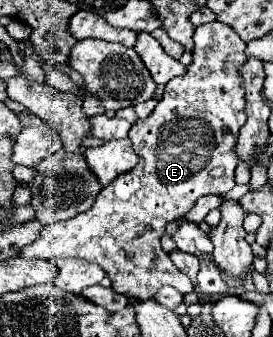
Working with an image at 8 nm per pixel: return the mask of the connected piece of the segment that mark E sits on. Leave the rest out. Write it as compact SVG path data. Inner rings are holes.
M214 20L198 26L192 64L186 66L186 74L170 80L154 112L144 120L136 120L128 132L140 156L138 164L102 188L88 212L46 226L20 256L96 262L106 270L112 288L128 296L150 298L166 284L182 294L192 292L190 278L178 272L160 248L160 238L166 226L186 216L200 196L224 196L236 184L236 140L246 120L242 80L238 76L238 68L246 62L244 48L246 44L228 24Z

